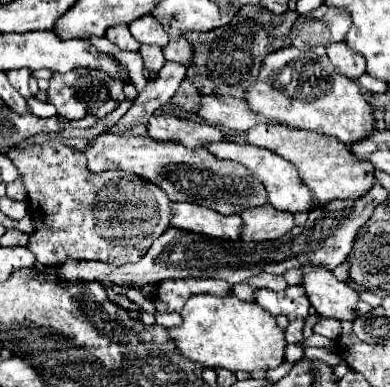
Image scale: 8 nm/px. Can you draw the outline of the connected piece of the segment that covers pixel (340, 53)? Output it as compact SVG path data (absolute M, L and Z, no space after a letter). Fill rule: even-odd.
M333 43L327 47L327 57L335 67L343 71L349 79L357 81L365 73L365 59L355 49L349 49L345 43Z

